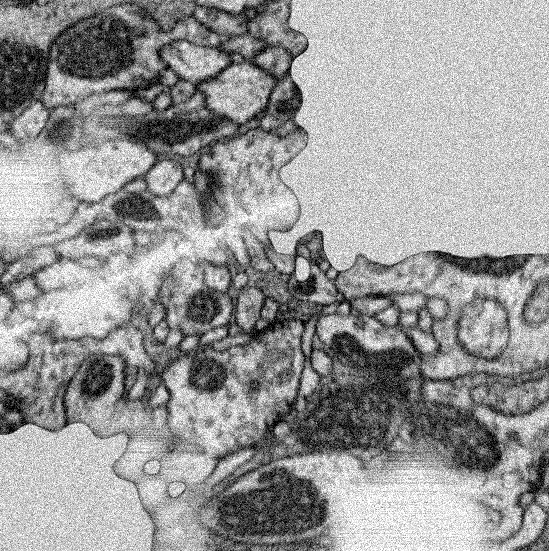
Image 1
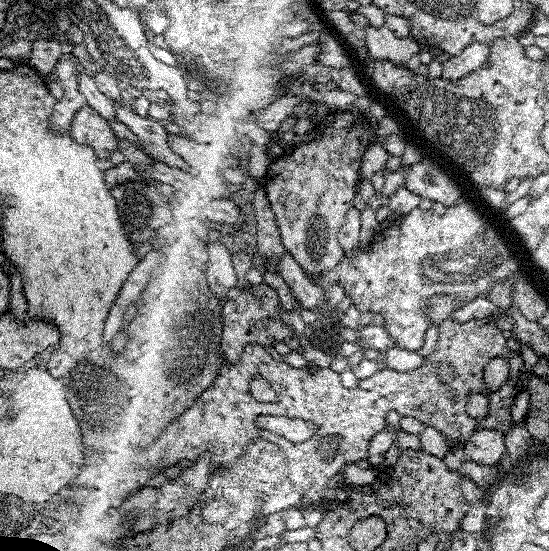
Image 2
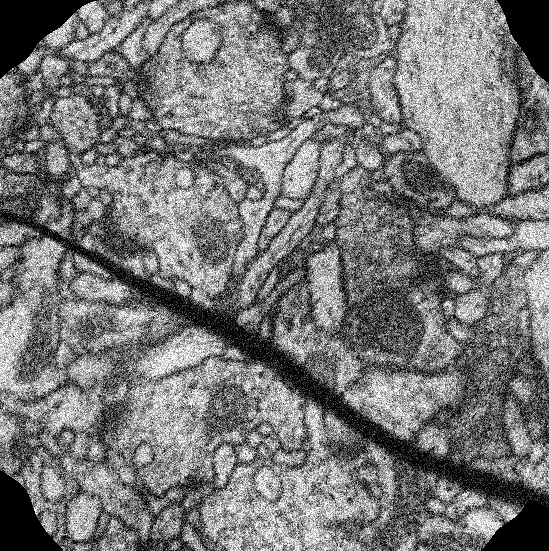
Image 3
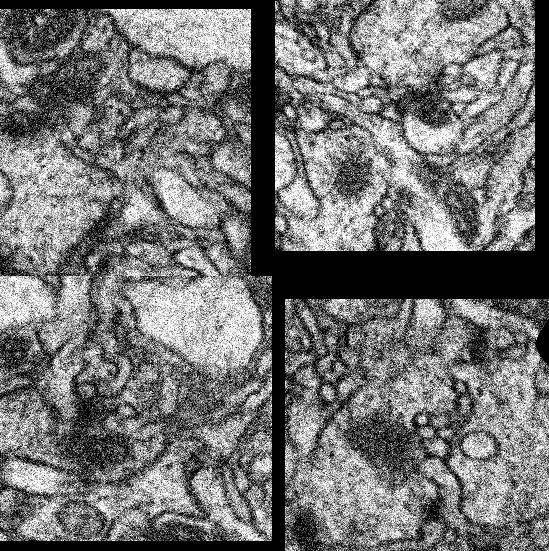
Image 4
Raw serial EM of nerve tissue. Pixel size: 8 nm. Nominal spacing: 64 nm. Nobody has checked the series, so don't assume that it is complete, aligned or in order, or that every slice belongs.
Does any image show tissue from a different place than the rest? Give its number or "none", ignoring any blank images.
1

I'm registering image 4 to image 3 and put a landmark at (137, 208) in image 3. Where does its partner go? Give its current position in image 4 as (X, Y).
(404, 61)

